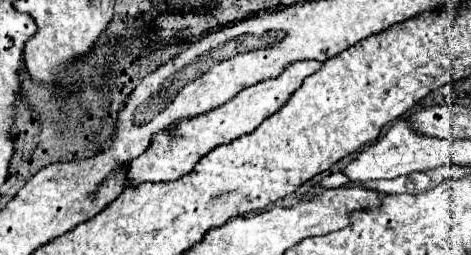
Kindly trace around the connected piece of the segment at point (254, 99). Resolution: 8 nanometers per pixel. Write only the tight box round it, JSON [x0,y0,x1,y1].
[125,61,321,187]

